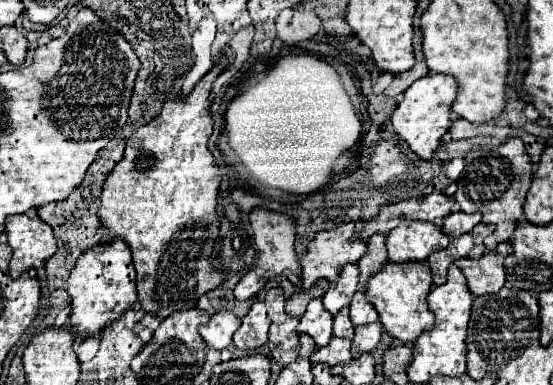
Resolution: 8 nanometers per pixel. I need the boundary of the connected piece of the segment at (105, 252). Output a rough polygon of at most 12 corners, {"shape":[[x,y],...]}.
{"shape":[[121,239],[81,255],[71,329],[91,337],[137,303]]}

